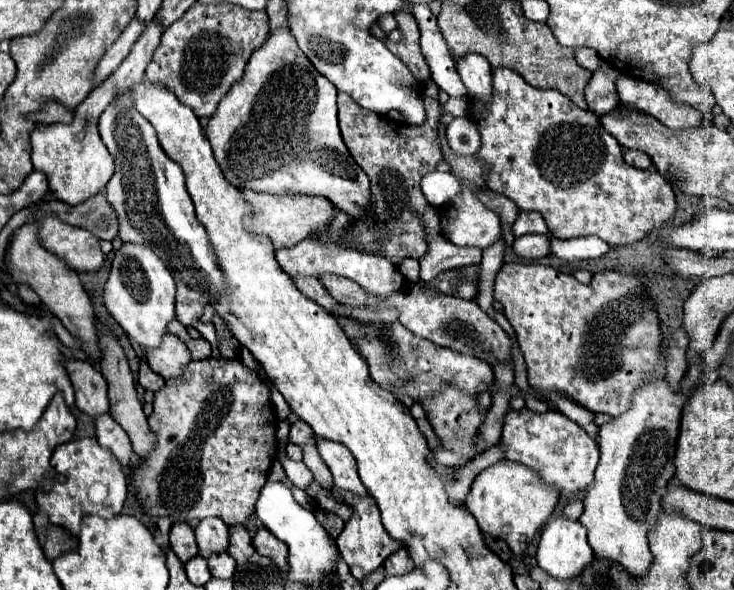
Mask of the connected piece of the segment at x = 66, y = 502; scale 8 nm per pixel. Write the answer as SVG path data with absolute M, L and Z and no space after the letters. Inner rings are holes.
M80 438L80 440L70 440L62 446L58 446L52 454L52 466L56 468L58 474L66 476L66 482L54 482L52 488L46 490L36 490L36 503L48 516L50 522L70 530L74 536L80 534L80 526L82 526L82 518L90 512L98 512L100 516L116 516L120 514L126 494L128 494L128 478L122 470L122 464L116 462L114 454L110 450L104 450L96 438ZM92 484L104 484L108 488L108 498L104 504L96 506L88 500L88 488Z

